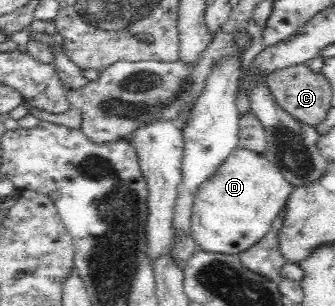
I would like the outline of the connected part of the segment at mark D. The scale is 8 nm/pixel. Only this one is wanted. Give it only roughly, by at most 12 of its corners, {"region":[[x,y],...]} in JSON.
{"region":[[235,150],[197,189],[198,247],[260,241],[295,185],[266,153]]}

